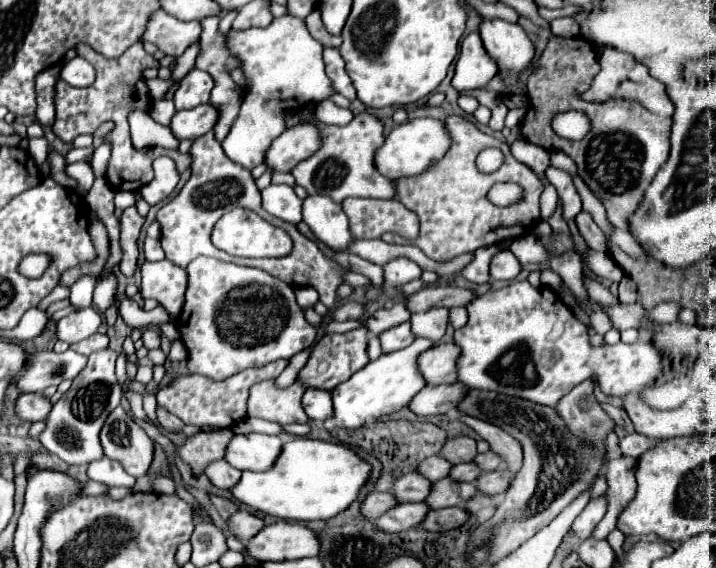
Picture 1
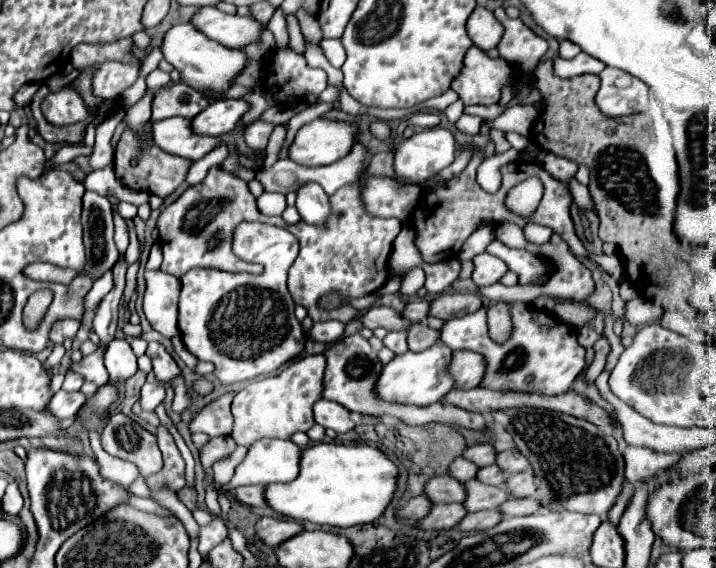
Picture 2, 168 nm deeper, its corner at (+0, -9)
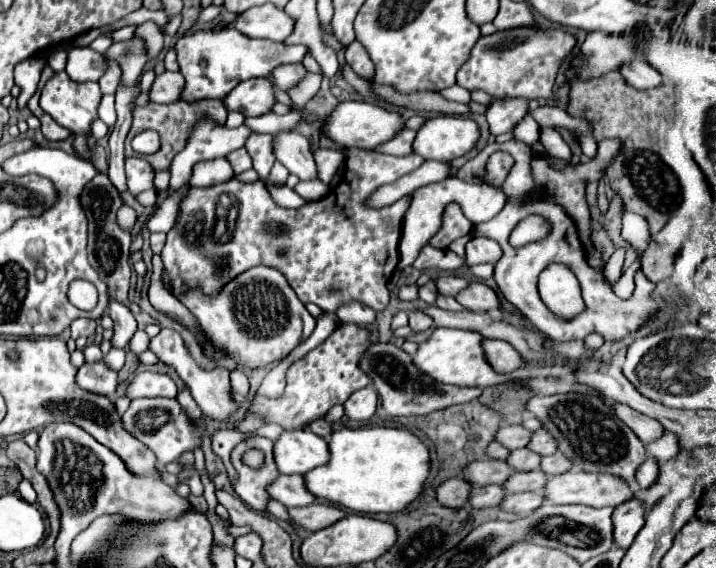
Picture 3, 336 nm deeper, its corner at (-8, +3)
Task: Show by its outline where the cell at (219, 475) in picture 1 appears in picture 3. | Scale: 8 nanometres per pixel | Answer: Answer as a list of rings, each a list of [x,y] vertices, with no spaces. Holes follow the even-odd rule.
[[[278,476],[268,488],[266,492],[282,502],[286,508],[290,506],[308,506],[312,504],[316,498],[304,488],[304,478],[302,476]]]

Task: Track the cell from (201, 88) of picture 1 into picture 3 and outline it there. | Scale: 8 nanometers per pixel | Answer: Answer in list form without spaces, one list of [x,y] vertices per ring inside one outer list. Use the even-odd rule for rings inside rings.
[[[164,72],[158,76],[150,90],[150,100],[158,104],[172,104],[182,98],[184,76],[180,72]]]

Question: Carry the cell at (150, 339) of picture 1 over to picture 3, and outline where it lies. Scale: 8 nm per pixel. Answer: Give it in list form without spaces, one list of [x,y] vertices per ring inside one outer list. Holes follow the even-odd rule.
[[[162,328],[160,334],[156,338],[150,340],[150,350],[168,366],[172,366],[176,370],[176,374],[182,378],[182,382],[188,386],[192,398],[196,400],[196,404],[202,408],[204,414],[216,418],[216,420],[226,420],[230,418],[230,414],[238,408],[238,404],[232,402],[230,398],[230,380],[228,380],[228,370],[226,368],[220,368],[216,366],[212,372],[204,372],[196,362],[194,358],[190,356],[184,340],[180,338],[180,334],[176,330],[170,330],[170,328]]]

